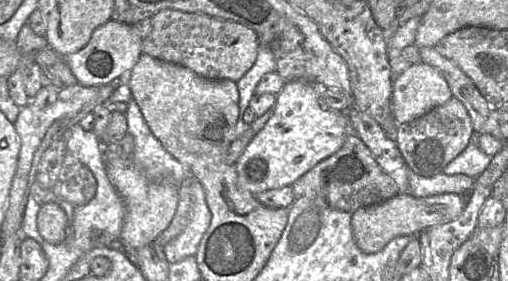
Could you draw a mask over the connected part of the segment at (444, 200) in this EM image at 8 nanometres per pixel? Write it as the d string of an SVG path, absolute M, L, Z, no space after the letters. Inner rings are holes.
M398 193L381 203L357 209L351 216L353 237L363 253L377 253L397 237L417 236L427 227L455 220L462 214L465 205L466 199L461 194L414 197L408 193Z

